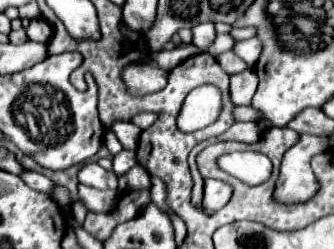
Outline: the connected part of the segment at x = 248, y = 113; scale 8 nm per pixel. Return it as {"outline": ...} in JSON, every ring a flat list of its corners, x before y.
{"outline":[[236,106,233,110,233,116,235,122,260,122,260,120,264,120,264,116,260,112,256,112,252,106]]}

